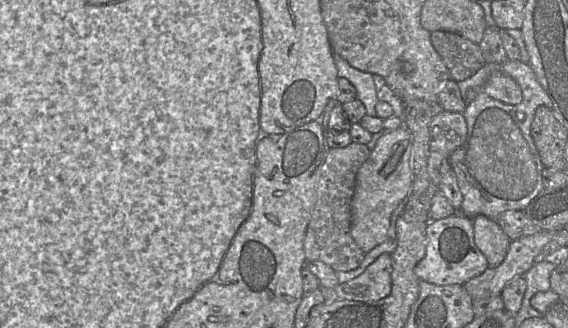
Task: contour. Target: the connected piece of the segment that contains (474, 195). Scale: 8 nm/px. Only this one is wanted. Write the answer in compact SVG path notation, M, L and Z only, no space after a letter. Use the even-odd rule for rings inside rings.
M507 29L510 35L517 43L520 49L520 60L507 60L502 64L486 63L471 77L458 81L460 94L465 102L467 102L466 92L468 89L478 89L478 93L473 101L467 102L464 112L462 113L467 123L467 135L463 144L457 148L449 157L449 163L453 169L463 200L460 210L457 212L465 216L473 218L477 215L484 215L492 220L507 210L522 210L542 191L543 180L543 164L539 153L531 136L531 124L533 122L535 111L539 106L552 108L552 100L547 92L538 82L536 75L529 65L529 54L525 46L524 36L521 29ZM495 72L502 73L513 78L522 90L522 101L516 105L507 105L498 100L493 99L484 93L481 88L484 86L488 78ZM519 112L524 113L523 121L517 119Z

